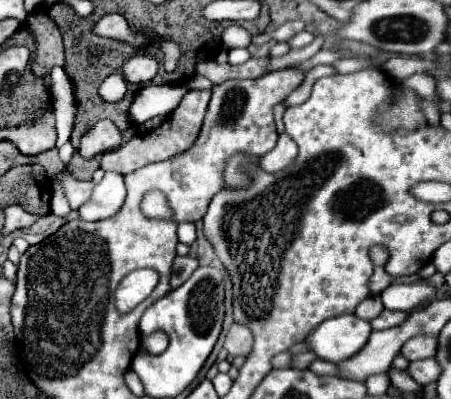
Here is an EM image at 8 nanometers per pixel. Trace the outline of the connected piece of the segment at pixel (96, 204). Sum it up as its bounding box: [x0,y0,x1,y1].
[79,172,125,222]

